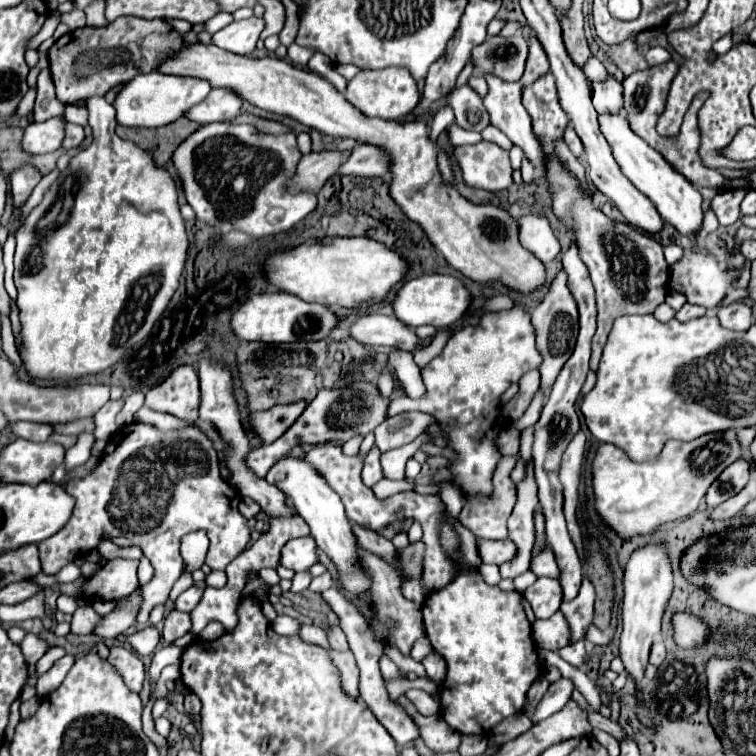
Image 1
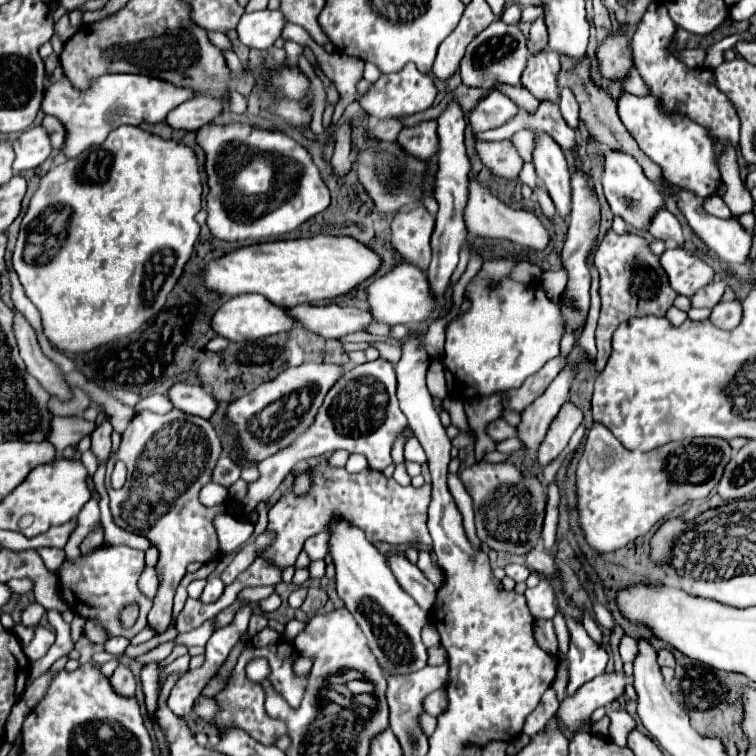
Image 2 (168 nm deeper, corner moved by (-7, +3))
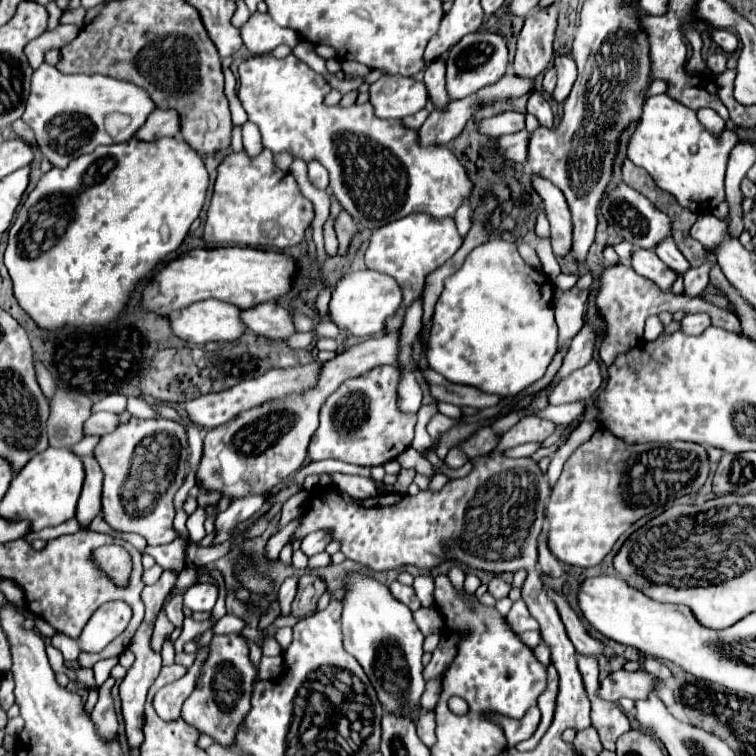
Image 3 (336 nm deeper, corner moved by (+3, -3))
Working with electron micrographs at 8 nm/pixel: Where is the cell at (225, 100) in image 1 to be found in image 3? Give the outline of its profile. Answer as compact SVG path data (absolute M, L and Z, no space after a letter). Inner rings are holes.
M176 109L168 111L154 111L150 119L142 125L142 131L138 131L138 139L142 141L156 141L160 137L176 137L180 133L180 115Z

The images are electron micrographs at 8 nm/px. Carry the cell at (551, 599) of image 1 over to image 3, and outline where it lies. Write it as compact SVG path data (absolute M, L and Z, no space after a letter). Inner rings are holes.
M522 599L514 601L510 613L506 615L510 627L516 631L516 633L524 633L524 631L530 631L530 629L538 629L538 621L530 615L530 611L526 609L526 603Z

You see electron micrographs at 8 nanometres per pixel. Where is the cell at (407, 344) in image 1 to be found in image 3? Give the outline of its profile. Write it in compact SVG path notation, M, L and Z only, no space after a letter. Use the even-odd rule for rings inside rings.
M260 303L258 307L252 307L248 311L242 311L242 319L246 327L258 335L264 335L268 339L288 339L296 333L292 313L284 307L270 303Z

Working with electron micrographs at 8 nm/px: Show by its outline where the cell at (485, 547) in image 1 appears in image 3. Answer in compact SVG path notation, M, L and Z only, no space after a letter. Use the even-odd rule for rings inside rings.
M546 589L546 593L548 593L548 597L554 601L558 613L560 613L560 619L562 619L562 623L566 625L566 633L568 633L570 641L574 643L576 651L578 651L578 653L584 653L584 655L600 657L604 645L602 645L598 639L592 639L592 637L588 635L588 631L584 629L578 613L570 607L570 603L568 603L562 595L558 595L554 589Z

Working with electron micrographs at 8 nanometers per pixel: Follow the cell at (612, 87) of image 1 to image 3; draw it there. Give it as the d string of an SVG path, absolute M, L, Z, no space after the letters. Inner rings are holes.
M654 95L642 105L642 115L628 141L628 159L646 169L654 183L672 193L682 207L708 213L725 200L725 174L732 147L738 143L734 131L724 129L720 137L708 133L696 113L668 95Z

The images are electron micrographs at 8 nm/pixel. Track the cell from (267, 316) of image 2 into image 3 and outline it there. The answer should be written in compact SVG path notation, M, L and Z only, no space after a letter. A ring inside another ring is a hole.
M214 299L182 309L182 313L172 321L172 327L180 339L194 345L238 341L248 331L242 321L242 309Z

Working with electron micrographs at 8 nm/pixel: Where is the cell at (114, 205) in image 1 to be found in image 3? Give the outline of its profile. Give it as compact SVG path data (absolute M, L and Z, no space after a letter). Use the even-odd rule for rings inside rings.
M132 137L118 145L96 147L92 155L70 161L70 165L66 169L56 169L56 167L50 169L48 173L42 175L42 179L38 181L34 191L30 191L26 201L20 205L16 219L8 233L4 265L8 267L8 273L14 283L14 297L18 299L20 307L34 319L34 323L38 323L38 327L44 331L58 331L62 327L82 327L82 325L84 327L86 325L106 327L112 321L118 321L122 317L124 307L128 307L136 287L142 281L148 283L156 275L156 271L162 267L162 263L166 263L166 259L182 245L184 237L188 235L190 225L198 219L198 213L204 205L206 189L208 189L208 171L204 167L204 161L186 141L182 141L178 137L162 137L158 141L140 141L140 139Z

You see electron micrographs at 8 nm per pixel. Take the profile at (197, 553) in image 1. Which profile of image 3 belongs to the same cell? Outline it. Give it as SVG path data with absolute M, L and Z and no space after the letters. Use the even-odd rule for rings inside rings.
M184 568L179 574L176 587L188 590L197 579L197 571L191 568Z

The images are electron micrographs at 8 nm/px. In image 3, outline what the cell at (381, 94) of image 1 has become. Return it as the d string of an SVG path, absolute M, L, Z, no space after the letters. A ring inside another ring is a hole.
M382 75L368 93L376 115L382 119L404 119L424 109L428 101L424 83L404 75Z

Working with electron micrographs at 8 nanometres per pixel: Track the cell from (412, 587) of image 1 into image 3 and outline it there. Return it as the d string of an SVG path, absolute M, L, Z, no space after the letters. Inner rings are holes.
M396 579L396 581L390 583L390 591L392 591L392 595L394 595L398 601L402 601L404 605L408 605L410 611L416 611L416 609L420 607L420 601L418 601L418 597L416 597L416 593L414 593L414 589L412 589L410 585L404 585L404 583L400 583L400 581Z

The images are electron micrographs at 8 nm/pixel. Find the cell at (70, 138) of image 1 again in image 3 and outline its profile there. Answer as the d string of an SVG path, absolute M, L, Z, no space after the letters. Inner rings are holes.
M18 119L18 123L14 123L12 129L14 129L14 133L16 133L18 137L22 137L22 139L28 141L34 149L38 149L38 145L36 145L36 137L34 137L34 131L32 131L22 119Z

